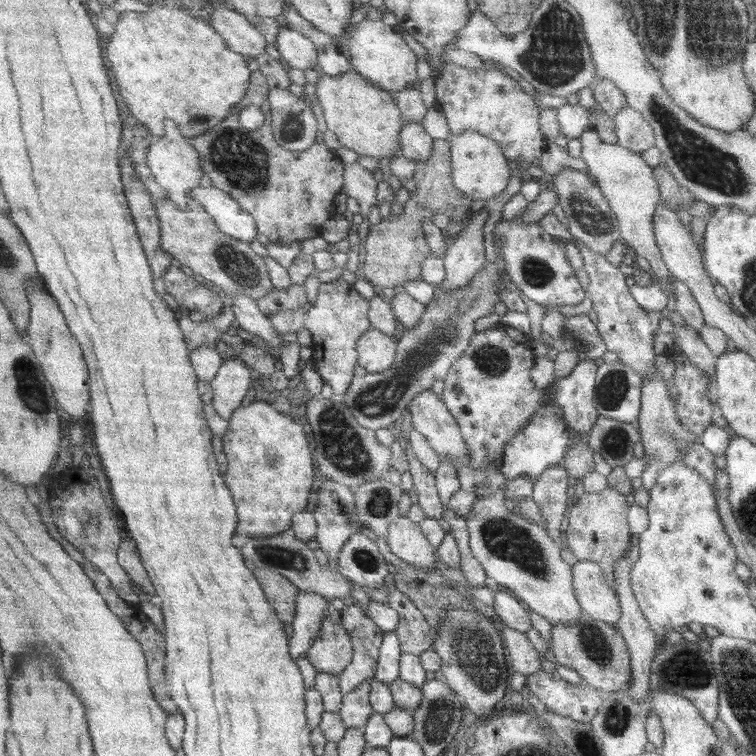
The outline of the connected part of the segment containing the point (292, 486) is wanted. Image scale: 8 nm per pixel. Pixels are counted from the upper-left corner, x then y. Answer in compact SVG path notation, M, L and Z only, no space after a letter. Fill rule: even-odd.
M254 400L246 408L242 406L234 412L230 427L223 437L225 452L229 456L229 472L227 486L235 496L235 504L239 508L238 532L250 538L271 537L292 528L292 520L298 512L307 511L309 496L312 495L313 484L316 484L315 462L311 456L309 440L301 424L297 424L288 413L280 412L274 404Z

